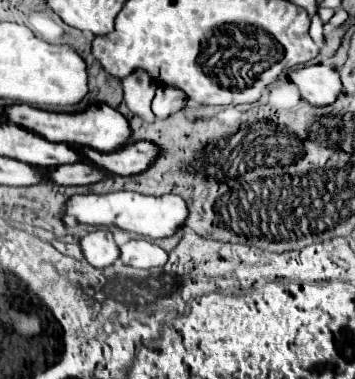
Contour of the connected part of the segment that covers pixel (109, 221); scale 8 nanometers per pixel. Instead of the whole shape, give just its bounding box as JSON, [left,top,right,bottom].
[65,192,189,238]

